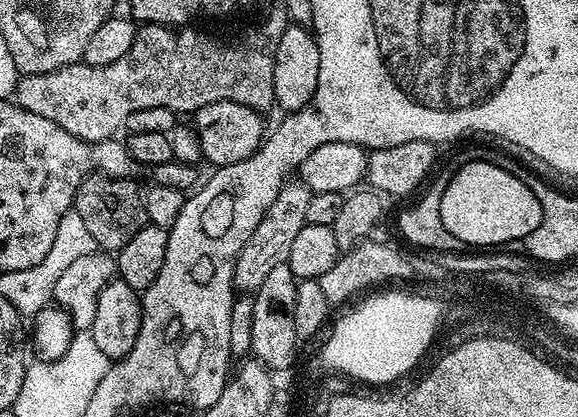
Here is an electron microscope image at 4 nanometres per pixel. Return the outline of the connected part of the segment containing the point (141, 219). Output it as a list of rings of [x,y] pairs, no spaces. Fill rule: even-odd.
[[[94,174],[80,182],[76,190],[74,210],[82,222],[90,237],[94,237],[97,248],[109,253],[119,253],[147,223],[146,209],[144,208],[144,196],[141,188],[135,187],[132,179],[115,179],[109,175]]]

